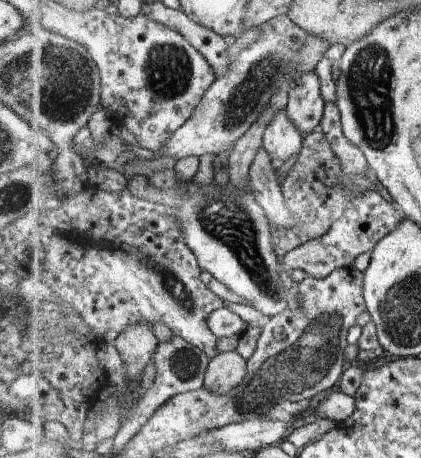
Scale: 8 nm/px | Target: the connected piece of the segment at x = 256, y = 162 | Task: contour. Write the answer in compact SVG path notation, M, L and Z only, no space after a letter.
M263 146L257 148L248 168L251 195L263 211L269 222L278 227L290 227L294 221L285 207L282 192L279 191L276 179L276 166L272 156Z

